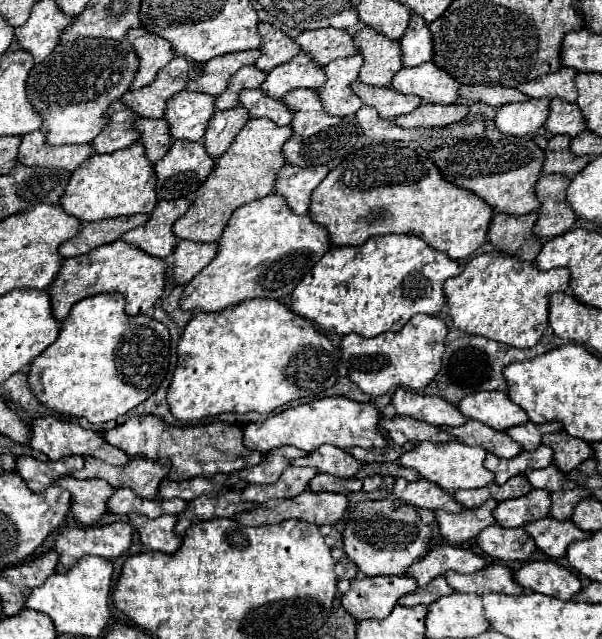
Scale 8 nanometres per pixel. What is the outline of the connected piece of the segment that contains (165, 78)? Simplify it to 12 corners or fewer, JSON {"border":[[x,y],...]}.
{"border":[[178,56],[150,86],[122,102],[138,118],[162,118],[166,100],[184,90],[200,64]]}

